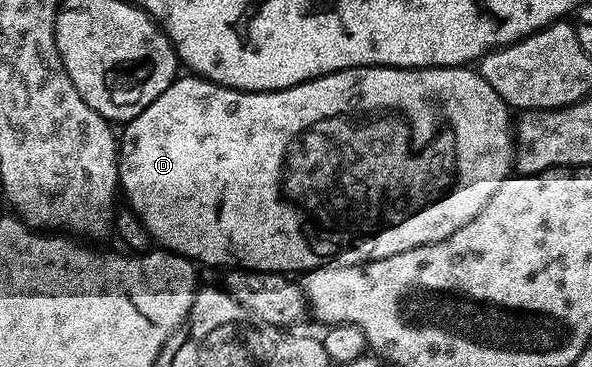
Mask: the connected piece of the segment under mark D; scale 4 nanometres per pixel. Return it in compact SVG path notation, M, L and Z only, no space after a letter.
M361 66L360 68L348 68L340 72L325 74L319 78L308 80L304 84L296 84L292 88L283 90L273 90L272 92L248 92L247 90L237 90L221 86L215 82L210 82L207 78L197 76L179 76L175 78L167 90L160 92L140 116L136 116L131 122L125 123L123 132L120 134L120 153L118 156L118 176L120 179L120 190L128 201L129 209L133 210L139 220L143 223L147 233L155 243L161 244L165 249L173 250L175 254L183 254L184 257L193 260L195 263L207 262L210 266L226 266L233 264L235 267L244 270L260 270L272 274L289 275L289 270L298 270L305 272L314 270L317 266L324 266L335 261L337 254L342 254L346 250L345 261L350 264L361 264L380 260L384 256L392 256L400 252L408 252L408 248L420 248L424 244L432 244L452 236L456 228L464 228L468 220L472 220L488 204L492 192L500 188L502 181L511 173L512 170L512 118L510 122L511 111L506 105L506 101L495 92L492 84L488 80L481 78L477 69L470 66L433 66L432 68L392 68L391 66Z

